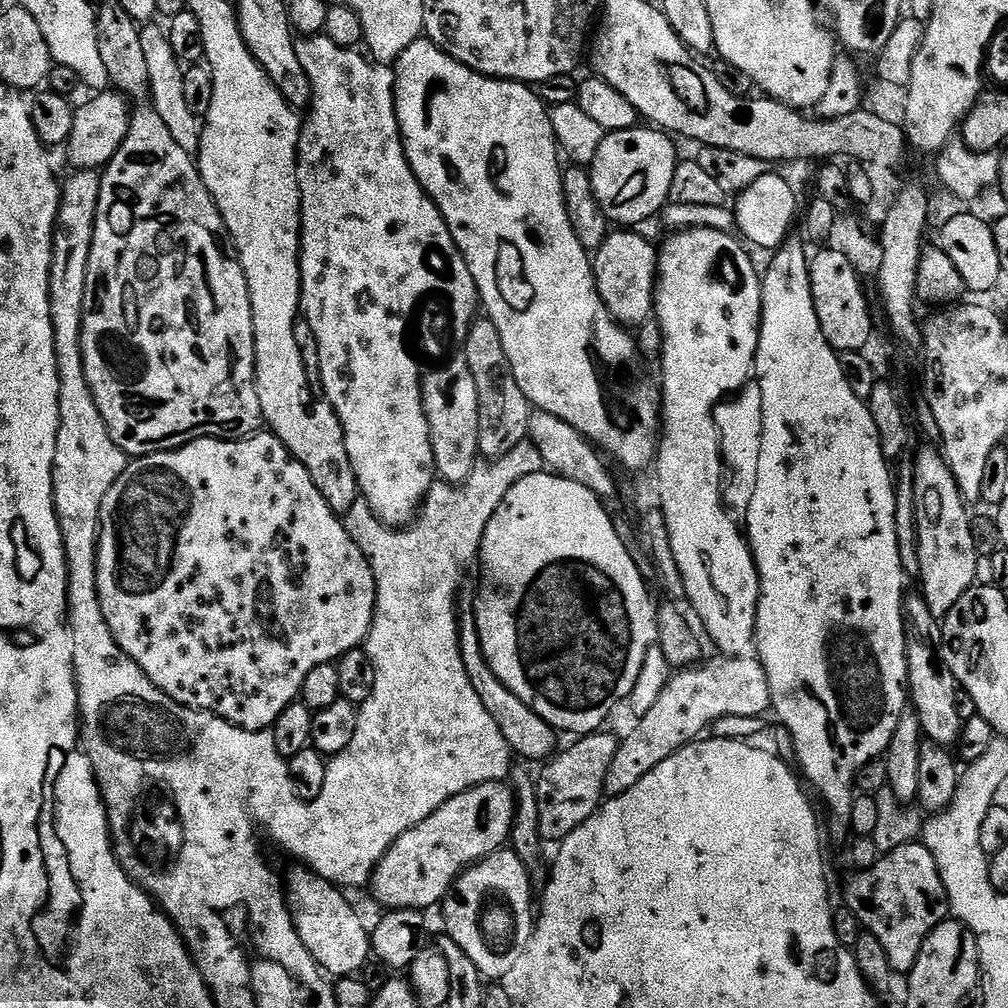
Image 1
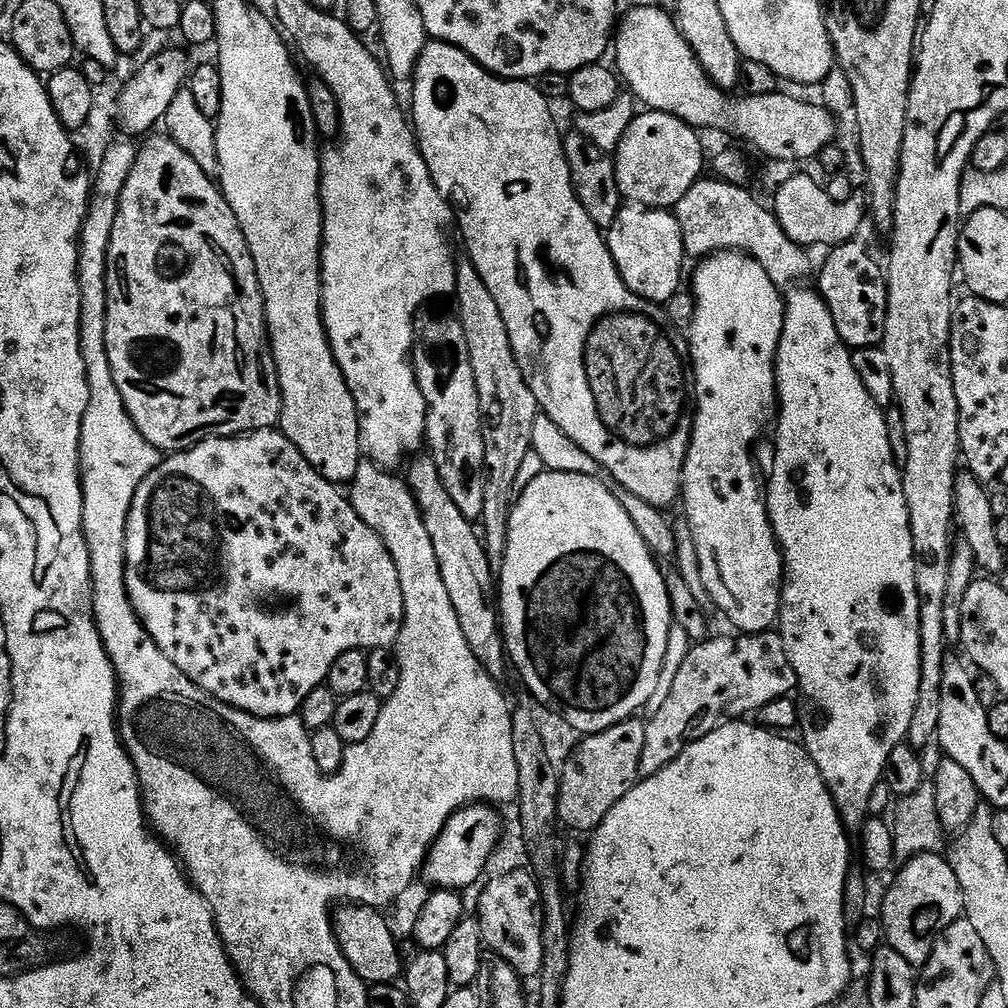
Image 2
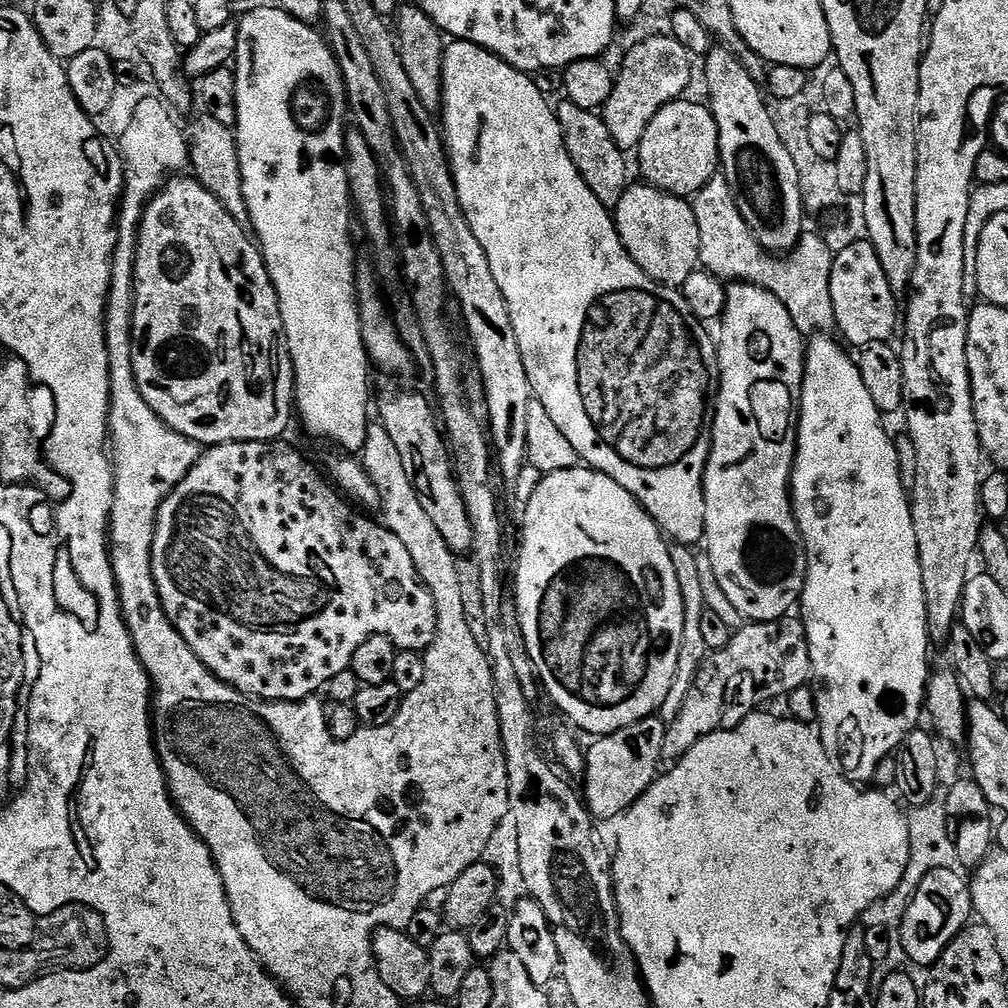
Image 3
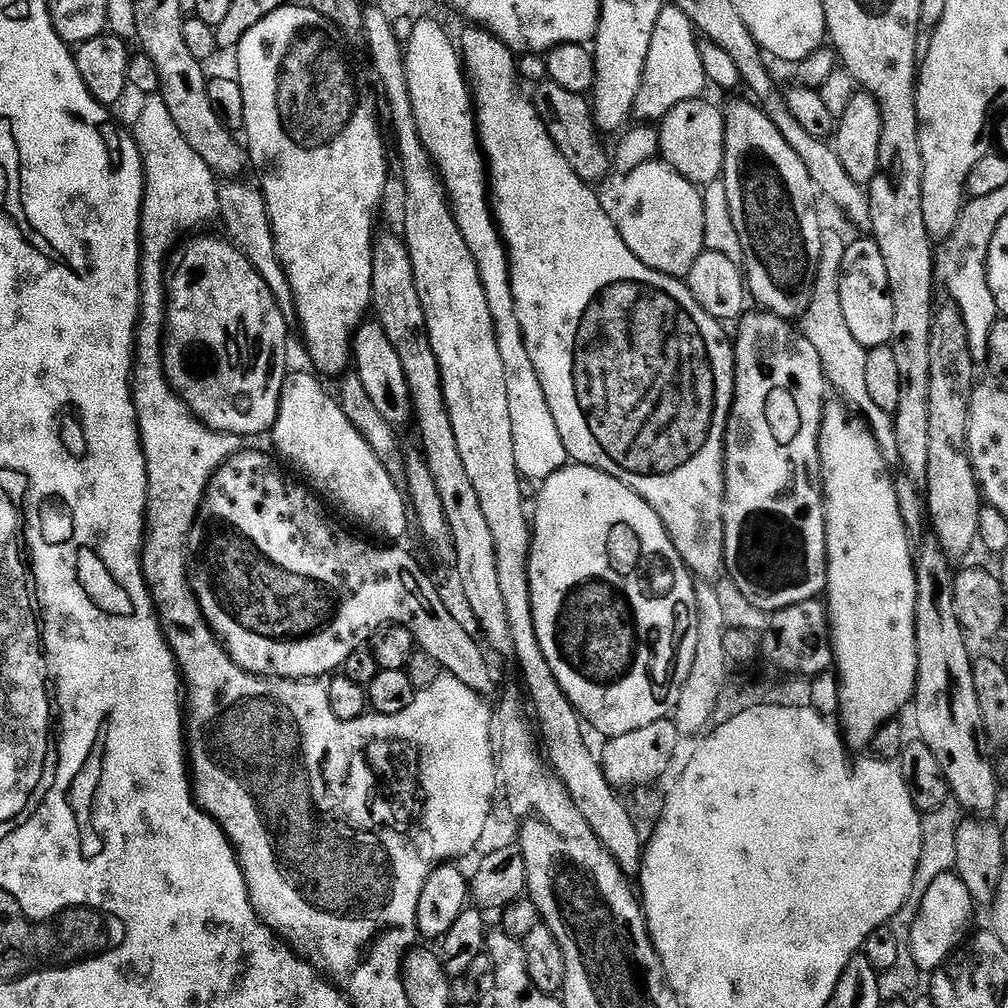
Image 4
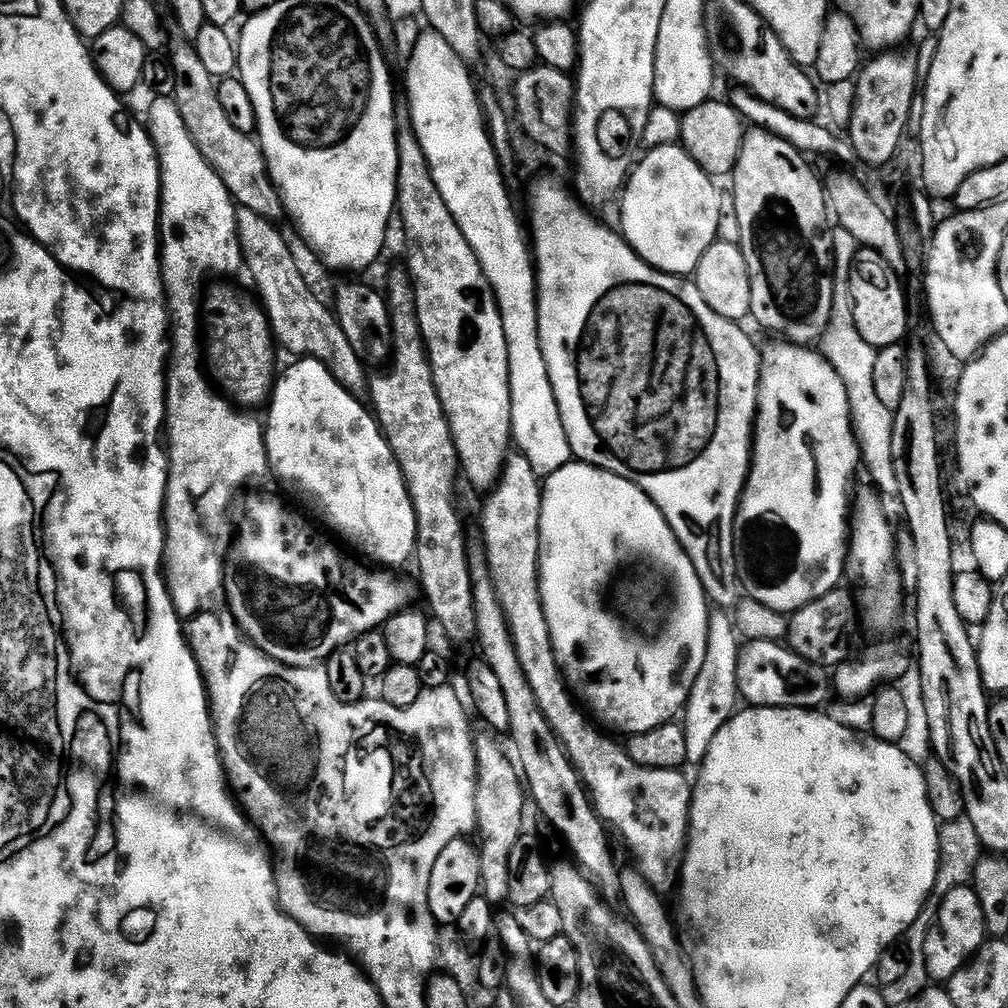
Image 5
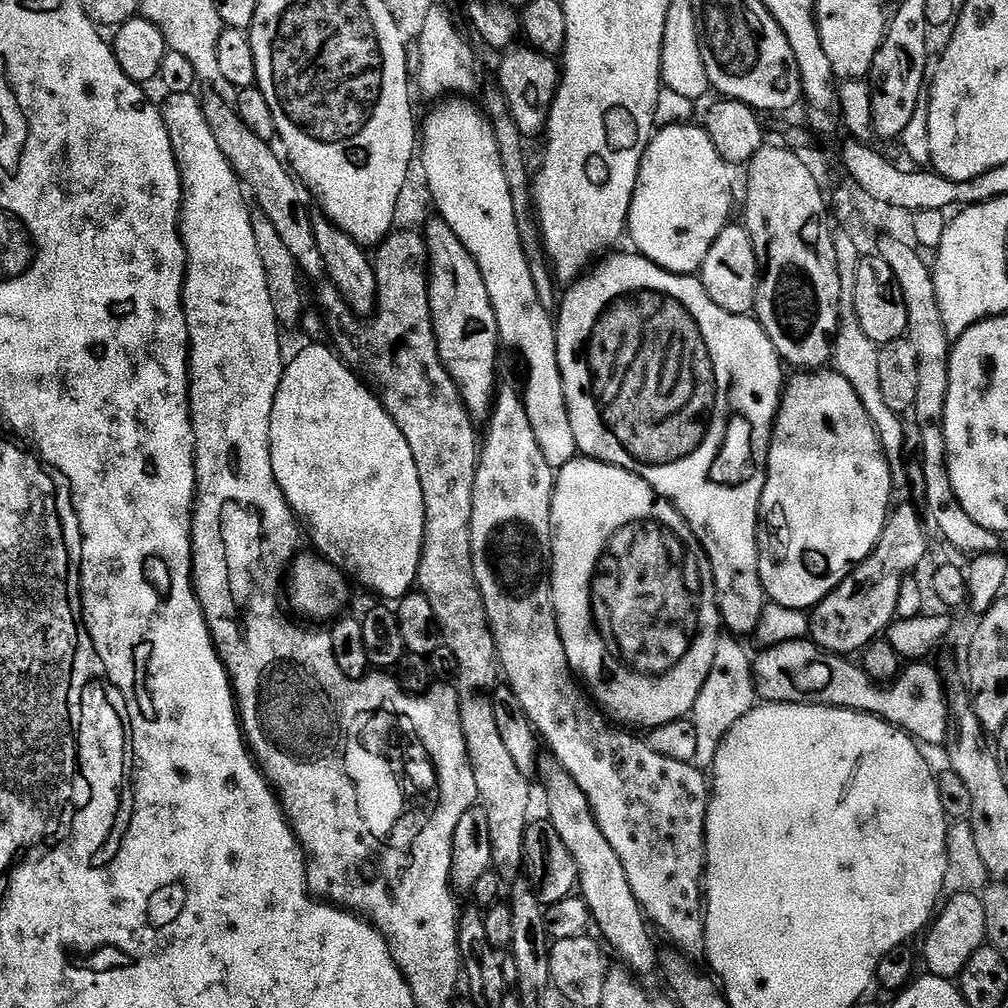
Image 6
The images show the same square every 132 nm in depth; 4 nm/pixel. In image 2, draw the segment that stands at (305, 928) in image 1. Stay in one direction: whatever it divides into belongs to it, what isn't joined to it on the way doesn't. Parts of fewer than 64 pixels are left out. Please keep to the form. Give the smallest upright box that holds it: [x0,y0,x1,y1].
[334,902,404,986]

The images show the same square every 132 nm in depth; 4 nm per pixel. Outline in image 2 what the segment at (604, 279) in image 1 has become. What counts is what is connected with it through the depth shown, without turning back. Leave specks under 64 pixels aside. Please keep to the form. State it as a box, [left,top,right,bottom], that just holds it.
[606,203,686,306]

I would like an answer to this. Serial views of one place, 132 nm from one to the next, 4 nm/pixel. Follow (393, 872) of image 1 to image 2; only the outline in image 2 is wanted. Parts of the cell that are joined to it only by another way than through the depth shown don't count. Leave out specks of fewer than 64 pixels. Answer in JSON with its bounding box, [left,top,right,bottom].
[422,804,502,890]

